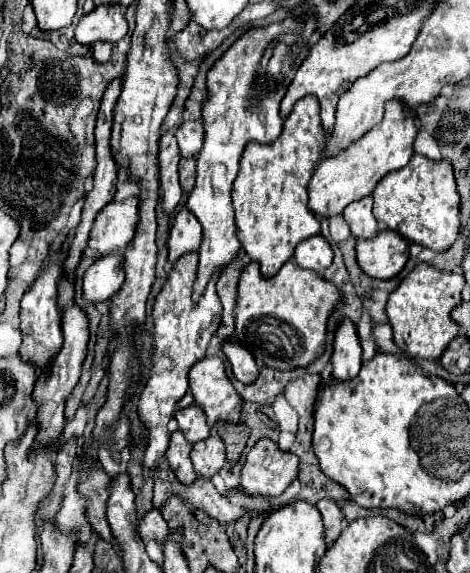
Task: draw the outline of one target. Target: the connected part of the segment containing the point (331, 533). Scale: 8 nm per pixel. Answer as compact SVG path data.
M319 500L319 502L317 502L317 508L319 508L321 518L323 518L325 540L327 540L327 542L337 540L339 534L341 534L341 522L343 522L341 508L337 506L335 500Z

